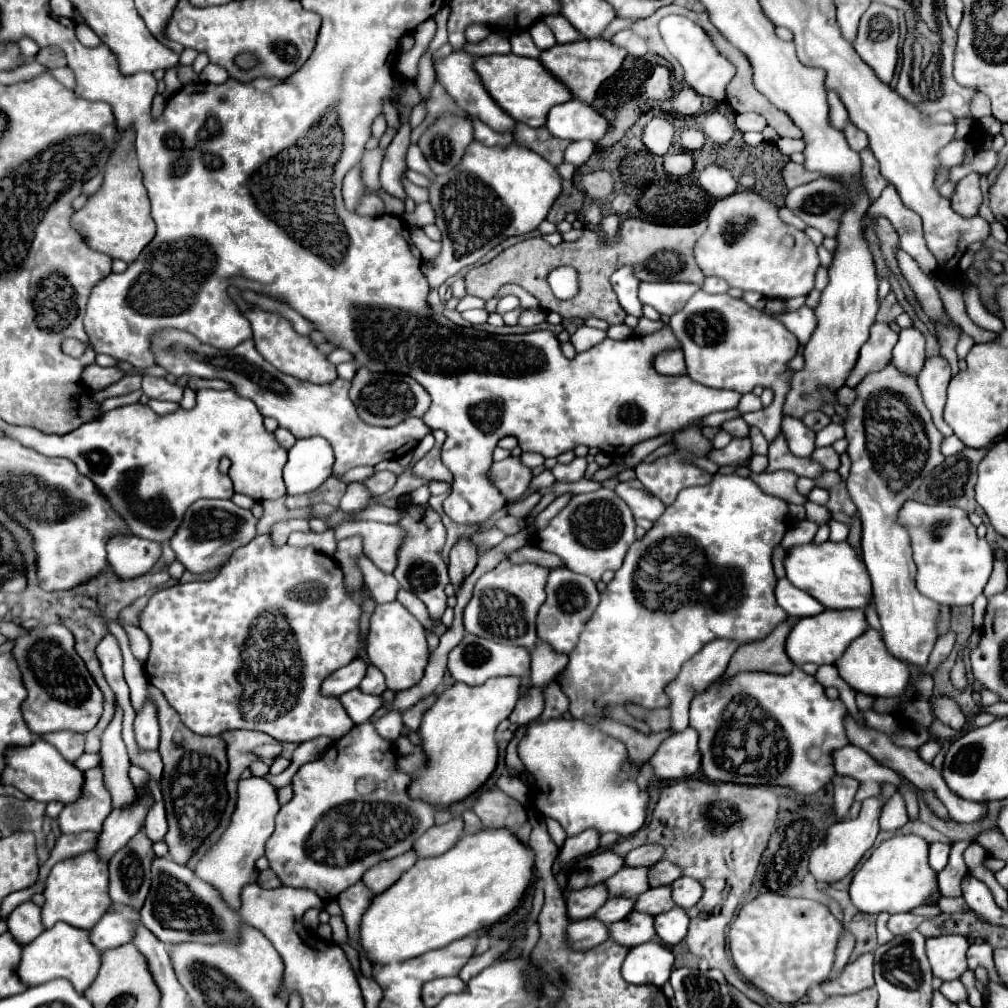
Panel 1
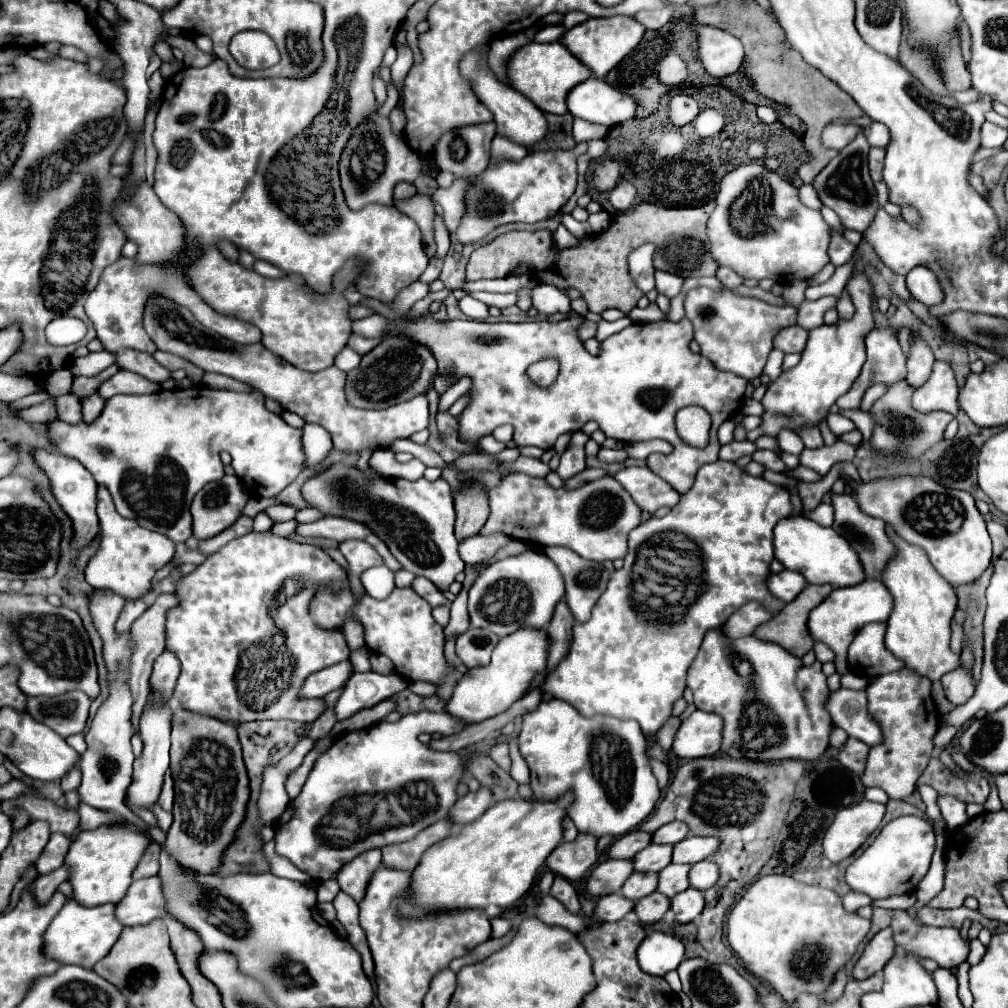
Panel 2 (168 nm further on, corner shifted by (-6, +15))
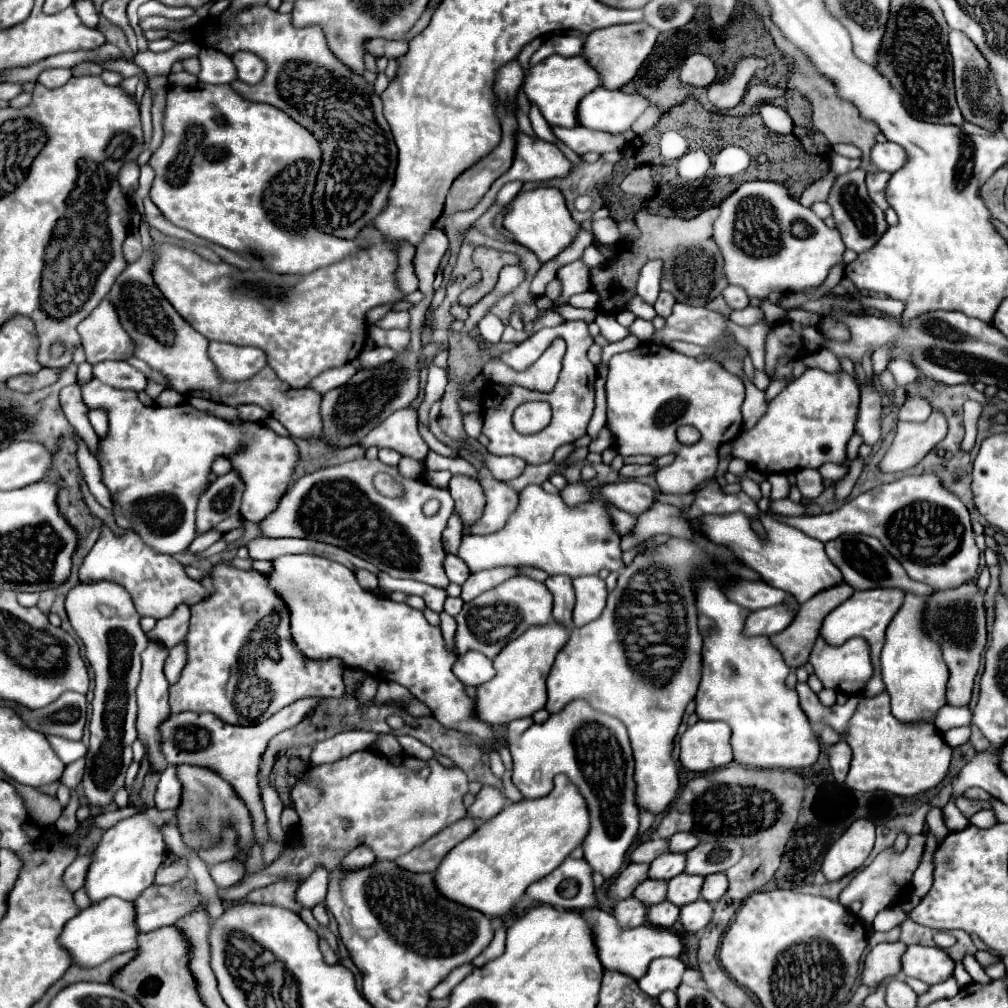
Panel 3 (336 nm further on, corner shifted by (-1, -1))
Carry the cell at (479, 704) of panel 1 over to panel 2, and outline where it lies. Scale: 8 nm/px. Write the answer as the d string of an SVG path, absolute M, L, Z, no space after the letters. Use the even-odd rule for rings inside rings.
M525 628L501 638L497 648L493 650L489 666L473 668L461 676L461 680L453 690L451 700L447 700L445 704L445 712L461 720L465 726L479 724L485 718L505 712L515 700L519 700L527 690L541 684L541 680L545 678L547 646L549 646L547 634L531 628Z

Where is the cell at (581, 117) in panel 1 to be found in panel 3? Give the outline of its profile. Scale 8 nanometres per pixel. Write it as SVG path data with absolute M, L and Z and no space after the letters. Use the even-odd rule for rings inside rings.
M600 86L580 102L578 120L586 128L616 134L628 130L648 106L646 96Z

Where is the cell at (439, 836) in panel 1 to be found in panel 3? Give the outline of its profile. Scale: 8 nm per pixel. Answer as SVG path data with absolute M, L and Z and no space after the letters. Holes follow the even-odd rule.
M482 786L482 790L476 796L476 802L468 808L468 816L478 818L480 822L486 822L494 818L506 804L506 796L496 786Z

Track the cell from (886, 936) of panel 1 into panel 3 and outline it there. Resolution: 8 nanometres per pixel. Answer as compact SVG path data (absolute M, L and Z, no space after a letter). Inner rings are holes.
M908 946L902 956L902 970L906 976L918 978L926 984L940 984L954 972L954 960L942 948Z

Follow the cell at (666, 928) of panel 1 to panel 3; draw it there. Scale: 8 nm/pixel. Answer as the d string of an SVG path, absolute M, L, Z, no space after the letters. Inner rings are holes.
M698 898L692 904L686 904L680 908L680 924L688 932L698 932L712 920L712 904L704 898Z

